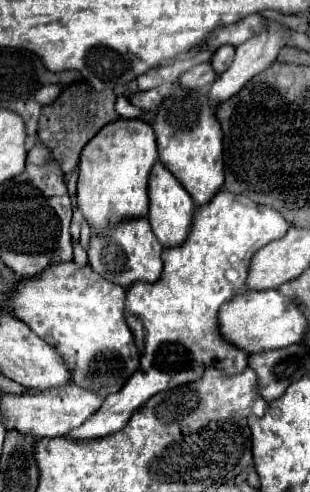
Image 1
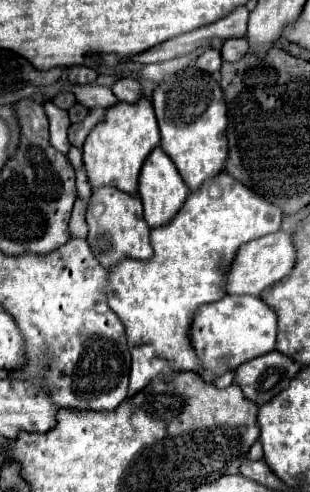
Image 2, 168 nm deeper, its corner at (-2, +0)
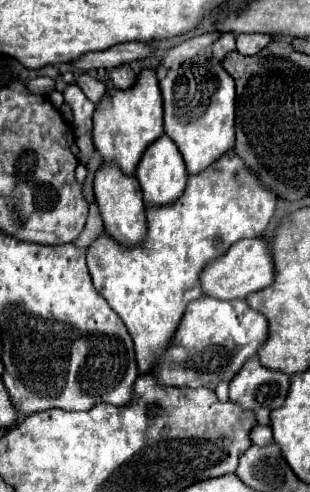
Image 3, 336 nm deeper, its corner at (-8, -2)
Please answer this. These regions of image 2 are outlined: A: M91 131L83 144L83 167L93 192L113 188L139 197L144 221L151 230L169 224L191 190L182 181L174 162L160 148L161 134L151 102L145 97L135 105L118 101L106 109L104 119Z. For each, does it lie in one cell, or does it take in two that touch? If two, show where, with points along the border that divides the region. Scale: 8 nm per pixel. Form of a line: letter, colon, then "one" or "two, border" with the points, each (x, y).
A: two, border (159, 145), (148, 155), (141, 166), (137, 181), (137, 196)

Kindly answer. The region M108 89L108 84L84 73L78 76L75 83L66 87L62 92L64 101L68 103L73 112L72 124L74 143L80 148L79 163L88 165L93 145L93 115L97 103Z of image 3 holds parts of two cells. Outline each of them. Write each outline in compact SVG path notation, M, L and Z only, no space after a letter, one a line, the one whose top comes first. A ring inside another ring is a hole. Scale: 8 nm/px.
M87 73L80 74L75 84L78 85L80 90L86 95L86 98L88 98L90 102L93 102L93 104L100 102L100 99L108 89L106 82L97 79L97 77L94 78Z
M72 83L62 92L64 101L68 103L73 112L74 122L72 124L74 143L80 148L79 163L88 165L93 145L93 115L97 104L90 102L84 92L77 84Z

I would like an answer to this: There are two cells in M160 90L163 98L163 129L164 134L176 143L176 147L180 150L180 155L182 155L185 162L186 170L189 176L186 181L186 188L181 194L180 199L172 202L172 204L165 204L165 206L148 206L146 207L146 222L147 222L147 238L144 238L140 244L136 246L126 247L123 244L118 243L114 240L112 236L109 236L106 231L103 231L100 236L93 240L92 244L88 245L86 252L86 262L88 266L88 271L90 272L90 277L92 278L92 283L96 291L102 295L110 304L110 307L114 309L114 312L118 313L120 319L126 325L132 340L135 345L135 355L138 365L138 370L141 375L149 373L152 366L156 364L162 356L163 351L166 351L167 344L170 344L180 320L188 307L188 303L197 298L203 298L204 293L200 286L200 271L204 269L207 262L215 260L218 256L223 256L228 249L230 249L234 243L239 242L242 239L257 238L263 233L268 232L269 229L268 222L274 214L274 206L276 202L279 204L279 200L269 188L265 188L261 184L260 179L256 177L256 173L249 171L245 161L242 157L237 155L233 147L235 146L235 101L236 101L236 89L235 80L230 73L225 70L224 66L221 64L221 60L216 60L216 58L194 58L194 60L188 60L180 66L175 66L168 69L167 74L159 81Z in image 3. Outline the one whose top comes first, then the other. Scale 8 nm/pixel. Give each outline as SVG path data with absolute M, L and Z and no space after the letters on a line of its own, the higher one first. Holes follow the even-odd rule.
M194 58L168 69L159 81L164 134L176 143L189 175L201 172L235 146L235 80L216 58Z
M231 149L213 164L209 164L205 170L189 175L179 200L165 206L145 205L147 238L140 244L126 247L103 231L88 245L86 262L94 288L108 301L126 325L134 341L141 375L149 373L161 358L163 351L166 351L188 303L204 297L199 277L206 263L223 256L239 240L257 238L268 232L266 226L274 214L276 202L279 204L277 196L261 184L256 173L249 171L242 157Z

